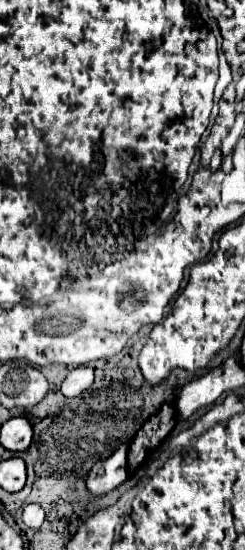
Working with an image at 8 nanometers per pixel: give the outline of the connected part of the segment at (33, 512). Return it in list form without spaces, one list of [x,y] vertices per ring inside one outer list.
[[[28,504],[22,512],[22,522],[28,526],[28,528],[40,528],[42,522],[44,522],[44,510],[38,506],[38,504]]]

